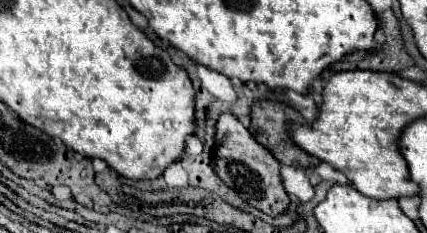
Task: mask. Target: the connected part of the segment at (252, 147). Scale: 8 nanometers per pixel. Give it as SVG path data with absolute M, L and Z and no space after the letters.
M222 114L218 120L218 150L216 150L216 174L220 180L230 186L244 202L252 208L268 216L280 216L290 206L290 196L282 186L280 176L280 162L266 150L262 144L254 140L254 136L240 124L238 118L232 114Z

